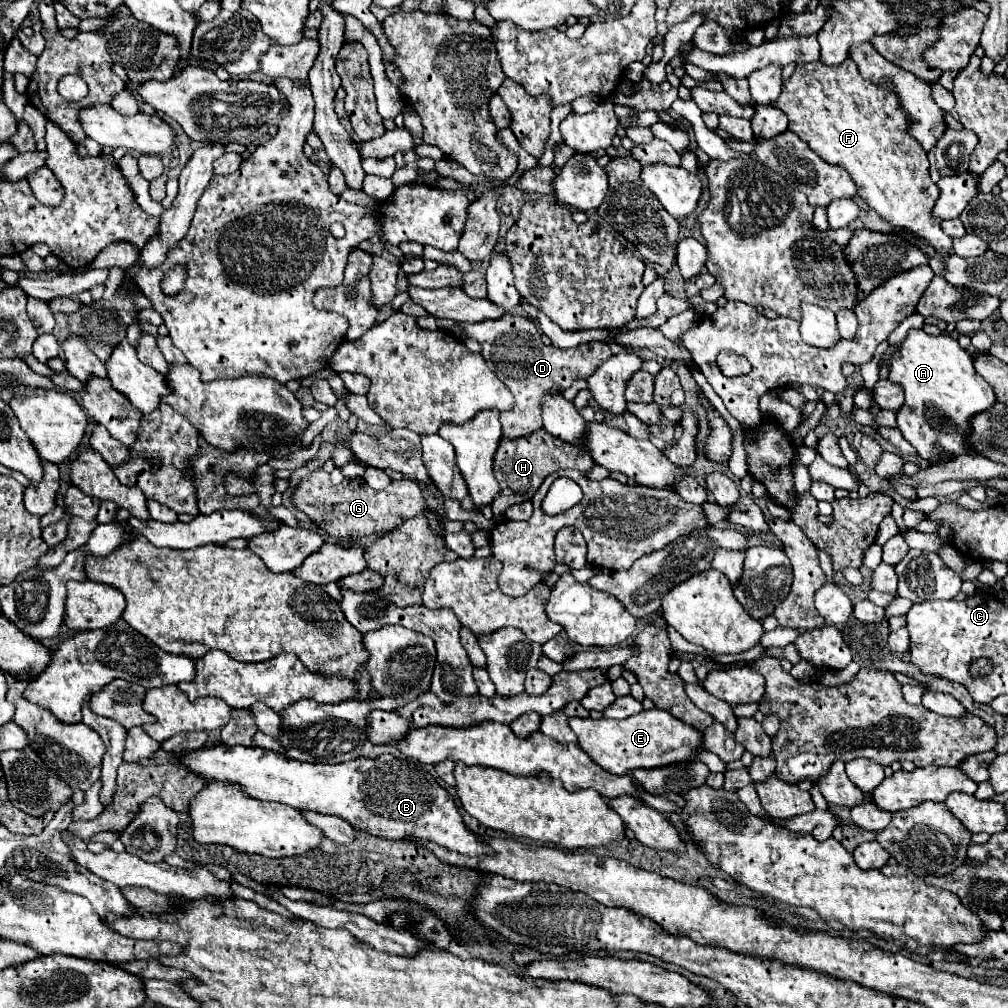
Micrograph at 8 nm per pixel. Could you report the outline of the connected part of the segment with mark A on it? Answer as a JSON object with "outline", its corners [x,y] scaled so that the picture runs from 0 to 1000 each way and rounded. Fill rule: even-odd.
{"outline":[[[908,325],[902,327],[900,335],[882,355],[880,375],[894,381],[898,387],[898,401],[890,407],[890,425],[914,454],[943,456],[951,450],[965,450],[959,446],[961,417],[987,399],[987,389],[977,375],[969,373],[965,355],[947,335],[941,331],[920,333],[916,327]],[[928,440],[934,440],[938,450],[930,450],[926,446]]]}

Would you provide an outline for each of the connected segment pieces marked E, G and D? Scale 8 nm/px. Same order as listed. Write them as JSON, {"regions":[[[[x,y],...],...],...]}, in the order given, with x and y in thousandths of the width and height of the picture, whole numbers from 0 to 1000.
{"regions":[[[[654,702],[636,704],[632,710],[624,710],[620,714],[568,712],[564,714],[564,720],[572,728],[576,744],[606,768],[624,768],[630,762],[654,762],[668,756],[688,754],[688,746],[695,740],[697,732],[695,726]]],[[[314,464],[311,466],[309,472],[305,472],[293,482],[289,500],[301,510],[305,510],[324,532],[336,538],[380,530],[394,524],[398,518],[408,516],[410,512],[420,512],[420,510],[432,510],[434,520],[438,524],[441,522],[441,514],[424,502],[418,482],[406,474],[392,476],[382,486],[370,486],[358,474],[342,474],[338,480],[330,480],[326,474],[326,468],[322,468],[320,464]]],[[[503,310],[499,315],[493,317],[455,321],[455,323],[461,327],[465,335],[477,341],[479,345],[477,351],[481,359],[511,393],[511,405],[507,409],[497,411],[499,433],[505,437],[537,427],[539,417],[537,417],[537,407],[533,407],[533,403],[541,399],[541,391],[553,391],[564,385],[570,377],[580,377],[580,373],[586,373],[592,367],[592,363],[606,353],[606,345],[602,339],[582,339],[563,347],[541,343],[537,339],[537,329],[531,317],[507,310]]]]}

